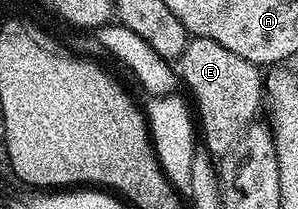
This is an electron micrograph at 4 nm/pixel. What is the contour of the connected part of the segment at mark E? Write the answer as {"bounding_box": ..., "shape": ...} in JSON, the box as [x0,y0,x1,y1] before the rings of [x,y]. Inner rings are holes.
{"bounding_box":[176,36,264,158],"shape":[[[195,36],[187,39],[184,54],[176,61],[177,71],[180,73],[181,83],[186,84],[190,91],[189,99],[196,109],[196,120],[200,125],[200,136],[204,145],[214,158],[221,158],[232,150],[242,131],[248,125],[255,123],[258,107],[264,104],[264,72],[261,67],[244,58],[240,54],[232,54],[232,50],[226,50],[220,46],[220,42],[212,42],[212,38],[200,38]]]}

